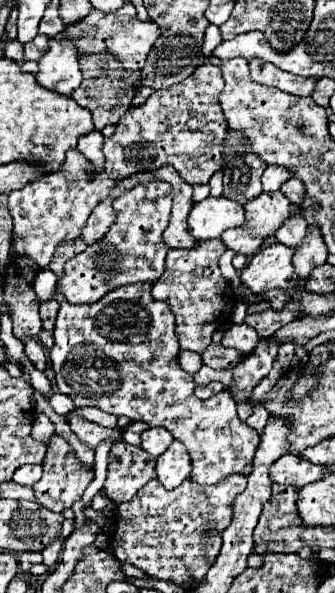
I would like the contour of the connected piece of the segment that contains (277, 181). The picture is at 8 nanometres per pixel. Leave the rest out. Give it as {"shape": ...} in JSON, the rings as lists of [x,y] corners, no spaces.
{"shape":[[[267,165],[261,181],[263,181],[263,189],[265,191],[277,191],[287,179],[291,177],[291,173],[285,167],[279,165]]]}

